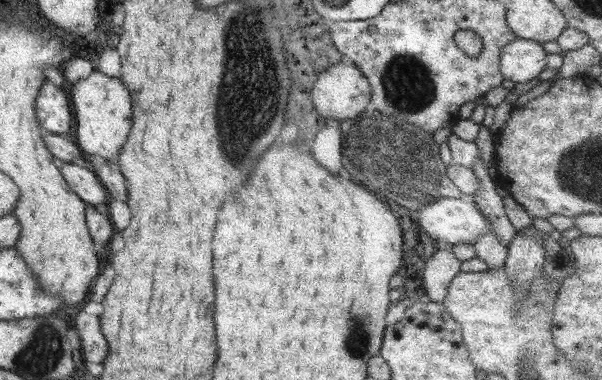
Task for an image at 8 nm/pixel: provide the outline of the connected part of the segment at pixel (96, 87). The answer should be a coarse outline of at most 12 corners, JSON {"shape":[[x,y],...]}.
{"shape":[[96,68],[69,94],[81,151],[117,164],[131,92]]}

